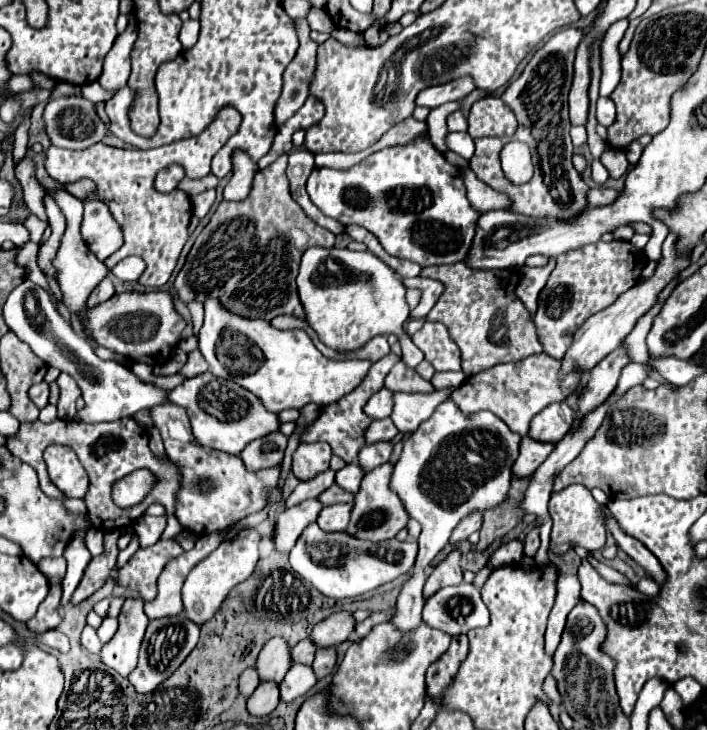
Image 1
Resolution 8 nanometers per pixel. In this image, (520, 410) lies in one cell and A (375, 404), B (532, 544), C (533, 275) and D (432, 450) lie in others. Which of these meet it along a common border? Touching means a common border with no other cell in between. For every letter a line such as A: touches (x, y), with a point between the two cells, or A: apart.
A: apart
B: apart
C: apart
D: touches (488, 411)

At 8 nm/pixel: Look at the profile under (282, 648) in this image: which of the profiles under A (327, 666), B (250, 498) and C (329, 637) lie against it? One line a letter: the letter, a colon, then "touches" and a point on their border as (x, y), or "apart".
A: apart
B: apart
C: apart

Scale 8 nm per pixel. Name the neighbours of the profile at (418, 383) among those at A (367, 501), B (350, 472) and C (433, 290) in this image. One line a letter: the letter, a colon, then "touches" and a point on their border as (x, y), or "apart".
A: apart
B: apart
C: apart

